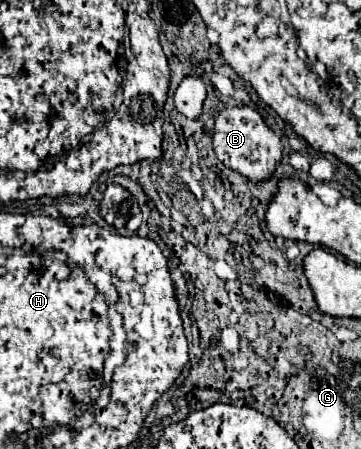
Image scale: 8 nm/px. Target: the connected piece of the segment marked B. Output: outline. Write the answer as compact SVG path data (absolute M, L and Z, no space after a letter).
M233 106L225 108L215 120L215 134L213 134L213 148L217 158L231 170L237 170L247 180L259 184L273 176L275 168L283 156L283 142L281 138L269 130L263 118L249 106Z

